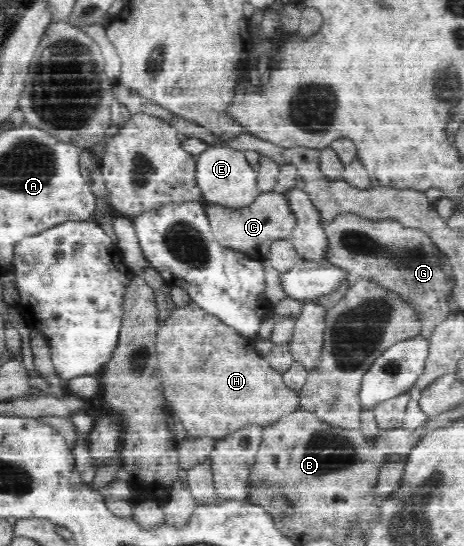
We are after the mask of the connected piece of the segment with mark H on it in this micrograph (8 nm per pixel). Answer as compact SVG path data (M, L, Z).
M189 301L186 307L172 311L166 323L159 327L156 339L159 377L163 390L174 401L176 415L187 431L187 438L224 438L246 424L274 425L286 415L299 410L299 391L288 386L284 374L270 364L268 358L255 349L254 338L244 336L226 325L200 305Z

